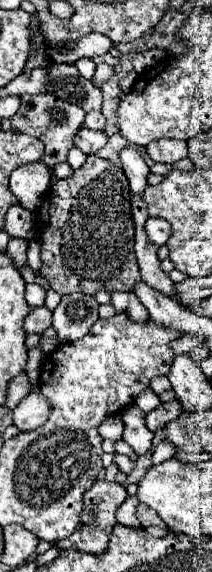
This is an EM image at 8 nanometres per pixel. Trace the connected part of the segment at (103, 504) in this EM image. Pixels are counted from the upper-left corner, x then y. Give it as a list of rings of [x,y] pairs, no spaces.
[[[104,480],[94,482],[94,486],[84,496],[84,520],[80,522],[78,530],[72,536],[56,542],[56,546],[60,550],[74,548],[78,552],[88,552],[88,554],[100,554],[100,552],[104,552],[106,544],[108,544],[108,536],[110,536],[110,532],[112,532],[112,528],[116,524],[116,518],[114,518],[116,516],[116,508],[124,500],[126,500],[126,488],[124,486],[120,486],[116,482],[104,482]]]

